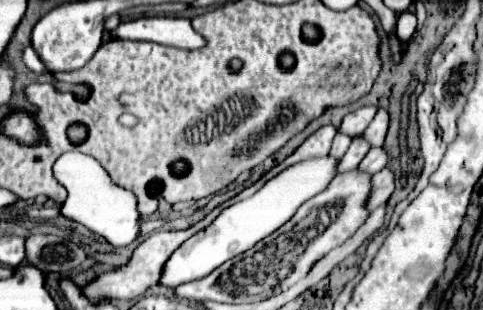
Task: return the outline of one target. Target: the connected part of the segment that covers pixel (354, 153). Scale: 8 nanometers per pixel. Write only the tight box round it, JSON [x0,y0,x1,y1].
[340,136,370,172]

